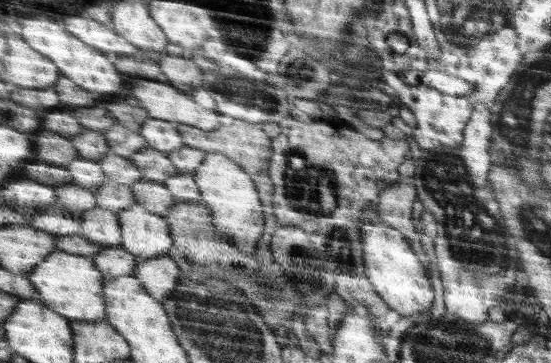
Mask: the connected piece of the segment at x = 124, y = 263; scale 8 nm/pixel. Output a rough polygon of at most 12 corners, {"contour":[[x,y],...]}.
{"contour":[[120,247],[93,256],[108,279],[133,276],[137,256]]}

